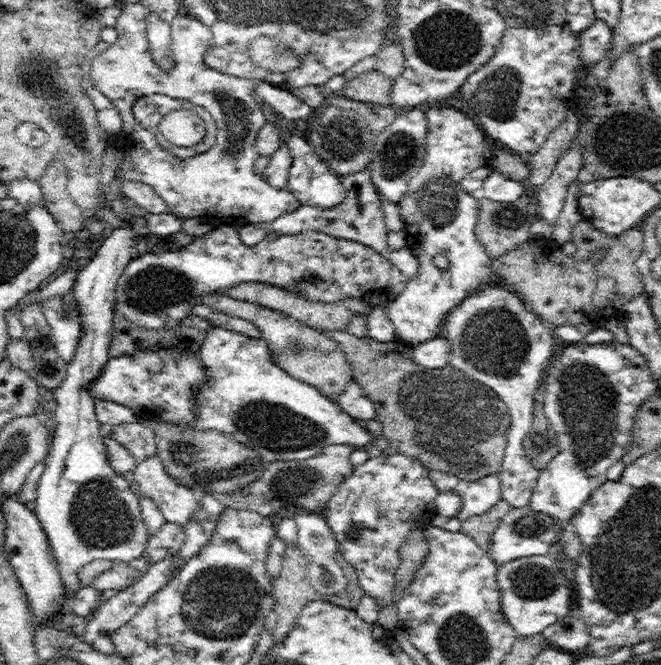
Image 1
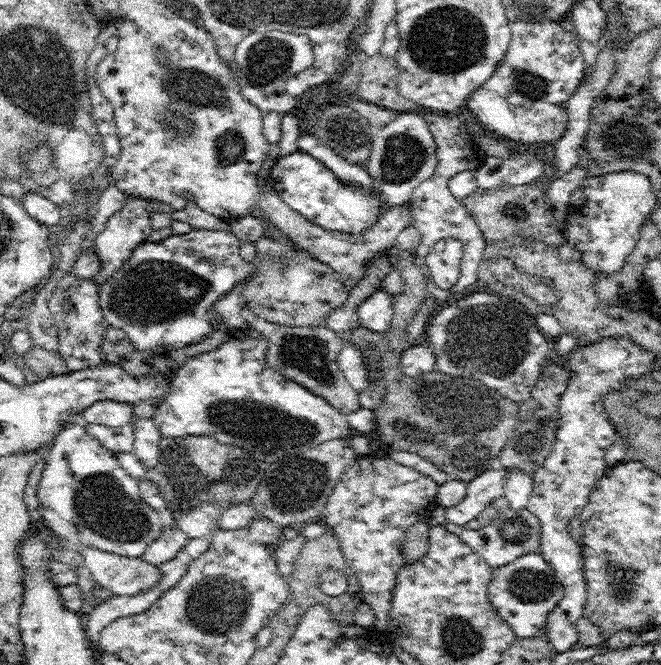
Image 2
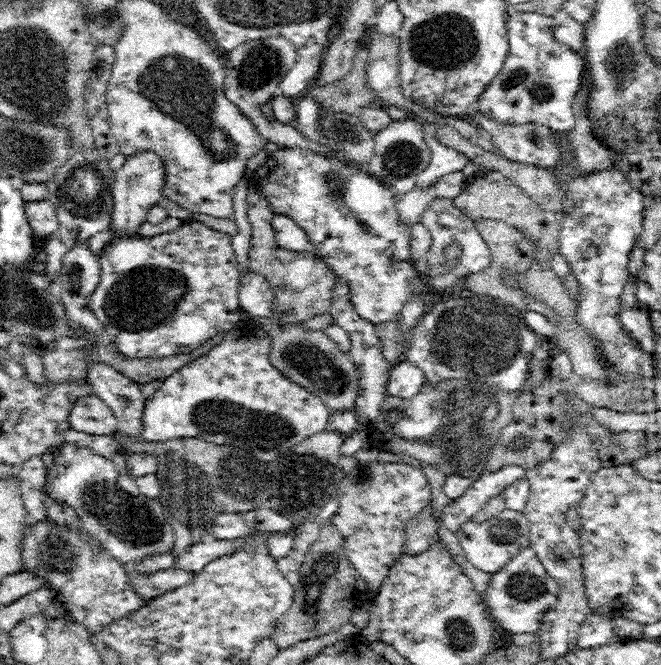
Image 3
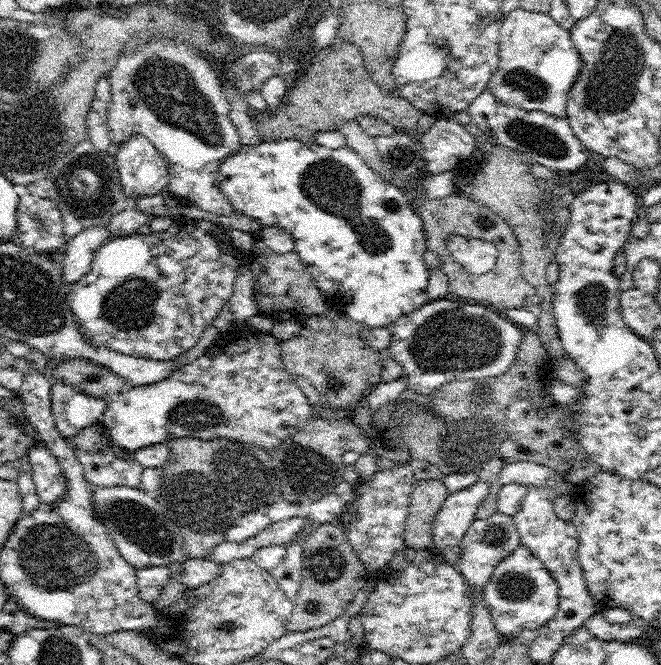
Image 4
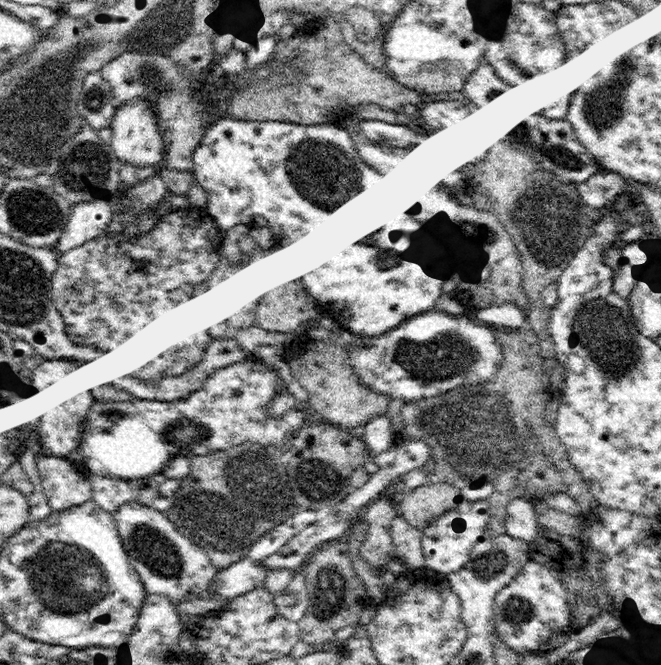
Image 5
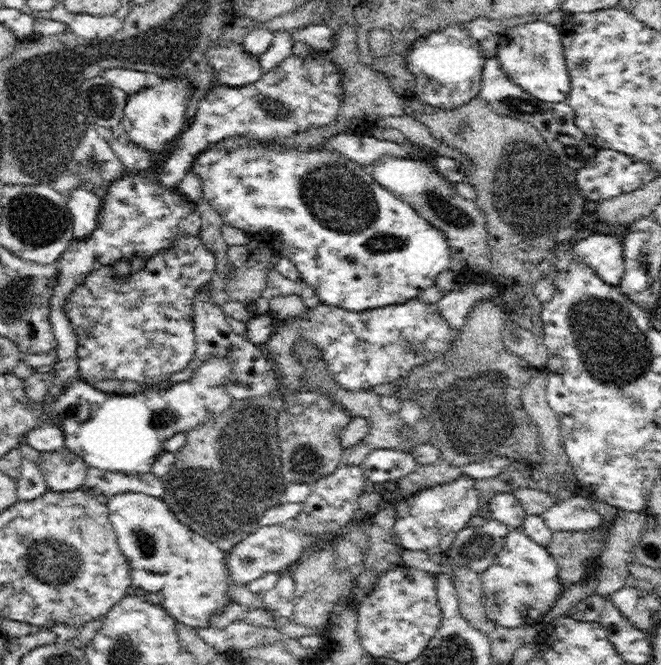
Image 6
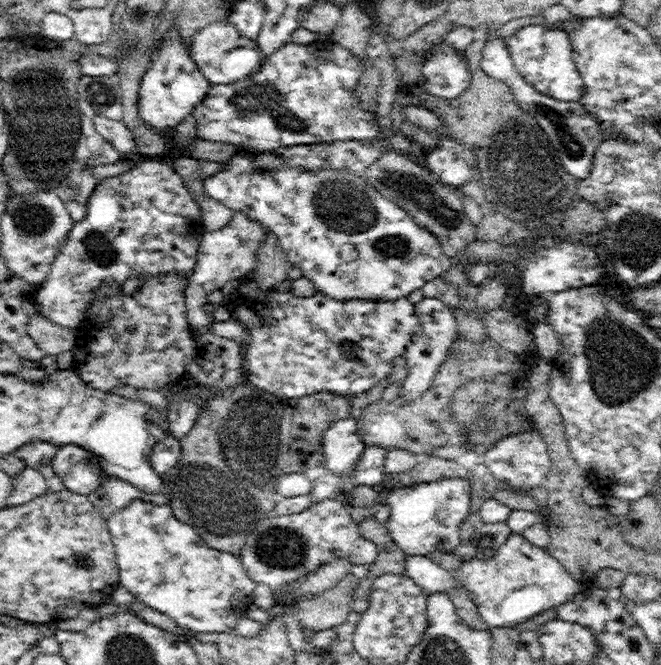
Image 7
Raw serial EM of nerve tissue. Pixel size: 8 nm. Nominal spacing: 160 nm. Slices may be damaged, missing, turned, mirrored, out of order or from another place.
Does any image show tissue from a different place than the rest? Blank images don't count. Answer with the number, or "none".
none

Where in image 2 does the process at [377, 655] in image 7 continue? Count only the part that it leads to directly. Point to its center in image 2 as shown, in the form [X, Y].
[441, 611]

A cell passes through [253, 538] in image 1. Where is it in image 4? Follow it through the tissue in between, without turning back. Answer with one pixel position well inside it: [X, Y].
[218, 625]

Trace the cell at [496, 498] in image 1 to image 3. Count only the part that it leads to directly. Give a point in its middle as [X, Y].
[461, 511]

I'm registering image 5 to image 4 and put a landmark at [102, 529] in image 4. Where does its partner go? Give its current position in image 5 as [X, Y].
[113, 546]

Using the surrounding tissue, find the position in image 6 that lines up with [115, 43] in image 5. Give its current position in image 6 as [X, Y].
[120, 52]

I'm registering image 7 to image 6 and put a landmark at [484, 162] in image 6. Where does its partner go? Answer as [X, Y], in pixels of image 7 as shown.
[484, 162]

